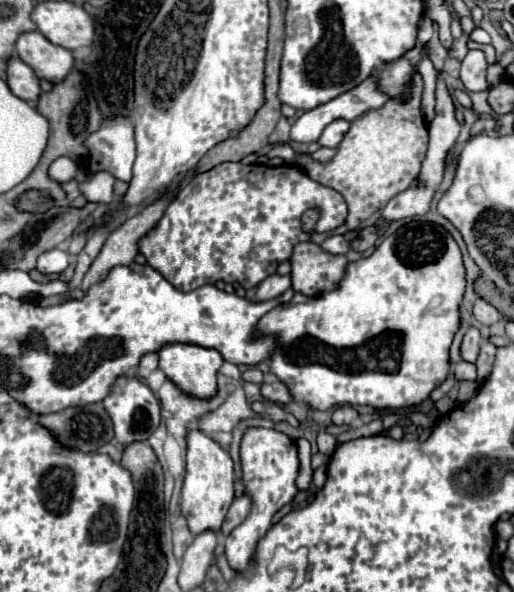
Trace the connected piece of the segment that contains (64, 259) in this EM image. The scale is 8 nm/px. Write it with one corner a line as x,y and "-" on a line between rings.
50,249
40,255
36,269
44,275
52,275
52,273
62,273
68,265
70,265
70,255
64,249

